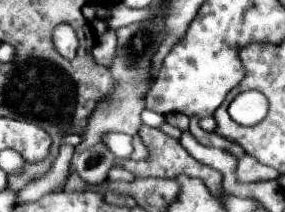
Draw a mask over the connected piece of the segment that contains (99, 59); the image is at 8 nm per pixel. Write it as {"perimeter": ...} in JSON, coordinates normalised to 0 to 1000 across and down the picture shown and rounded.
{"perimeter":[[[368,142],[368,160],[354,160],[347,189],[333,198],[319,255],[326,255],[326,283],[340,302],[382,321],[396,274],[411,264],[411,170],[404,170],[404,151],[396,142]]]}

